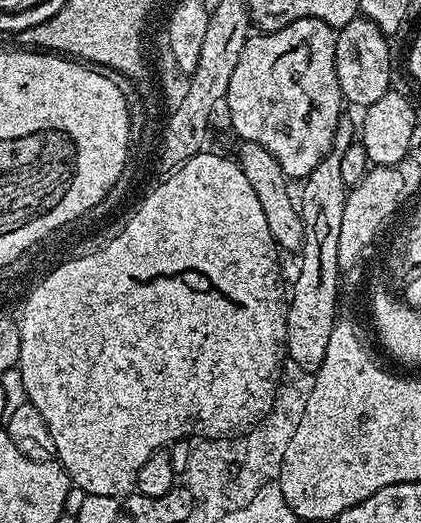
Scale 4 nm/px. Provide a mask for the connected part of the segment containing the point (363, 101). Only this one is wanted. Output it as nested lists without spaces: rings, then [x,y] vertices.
[[[356,17],[336,32],[334,47],[334,67],[338,87],[344,100],[351,106],[365,109],[369,104],[379,101],[390,90],[391,69],[389,67],[389,43],[382,31],[372,22]]]

